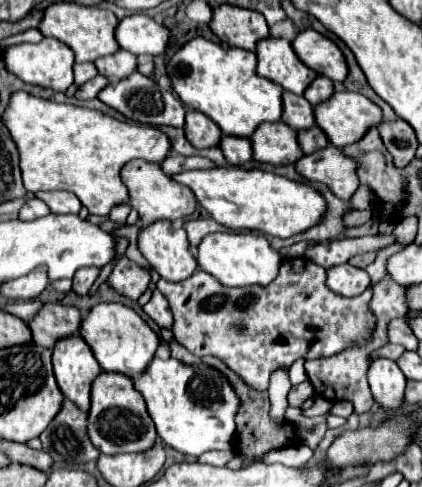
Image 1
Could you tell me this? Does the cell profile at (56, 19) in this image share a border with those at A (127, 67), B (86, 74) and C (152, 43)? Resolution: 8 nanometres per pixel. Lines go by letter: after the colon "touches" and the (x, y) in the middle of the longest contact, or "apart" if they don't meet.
A: touches (107, 55)
B: touches (84, 62)
C: touches (115, 35)

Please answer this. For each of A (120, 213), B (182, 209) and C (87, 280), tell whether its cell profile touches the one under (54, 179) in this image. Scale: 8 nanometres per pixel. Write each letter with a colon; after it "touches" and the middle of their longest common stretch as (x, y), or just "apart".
A: touches (116, 204)
B: touches (121, 169)
C: apart

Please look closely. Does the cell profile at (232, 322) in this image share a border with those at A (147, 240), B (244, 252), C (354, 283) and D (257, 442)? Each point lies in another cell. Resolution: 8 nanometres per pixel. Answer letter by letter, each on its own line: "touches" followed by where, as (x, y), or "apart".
A: touches (178, 280)
B: touches (241, 286)
C: touches (337, 292)
D: touches (235, 372)

